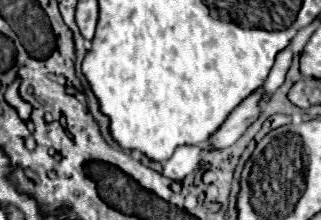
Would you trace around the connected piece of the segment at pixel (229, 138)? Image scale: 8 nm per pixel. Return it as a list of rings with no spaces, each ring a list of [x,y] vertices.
[[[257,88],[251,96],[247,96],[247,100],[243,100],[243,104],[239,104],[239,108],[235,108],[235,112],[231,112],[231,116],[211,136],[209,148],[227,148],[235,144],[245,134],[245,130],[259,118],[261,100],[263,100],[263,88]]]

